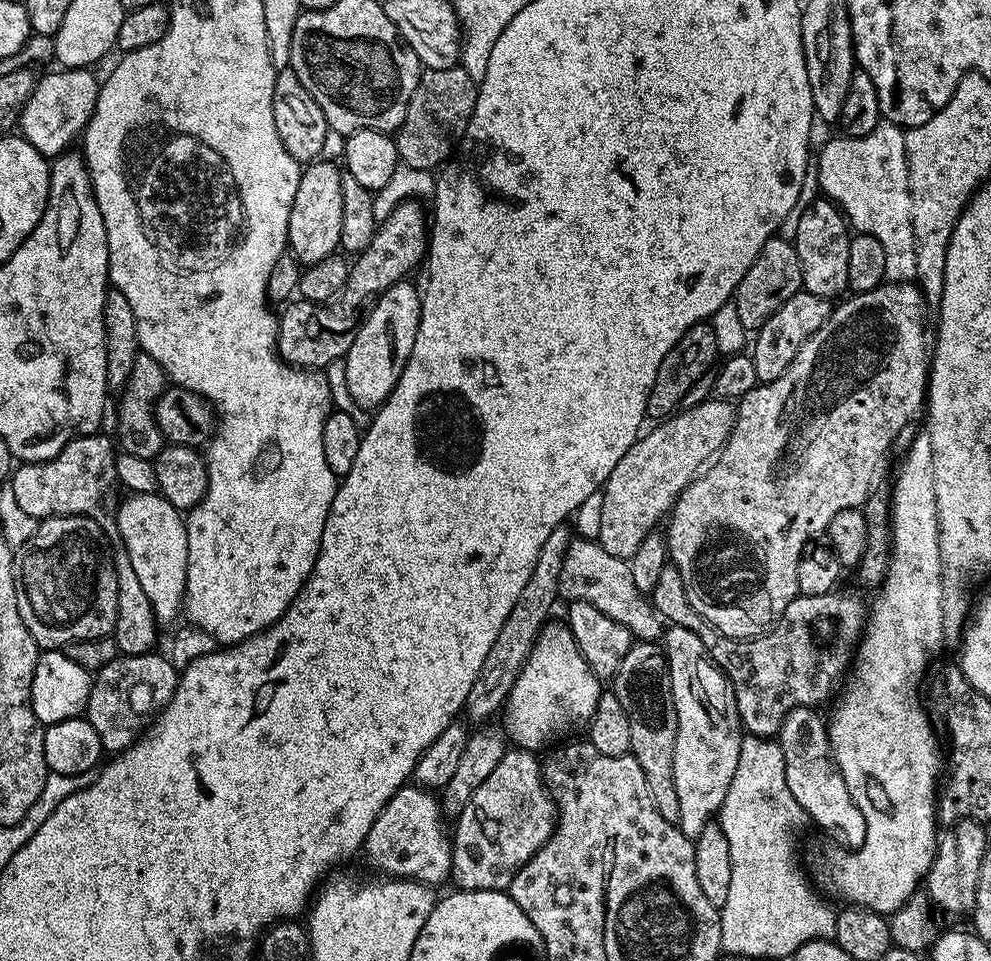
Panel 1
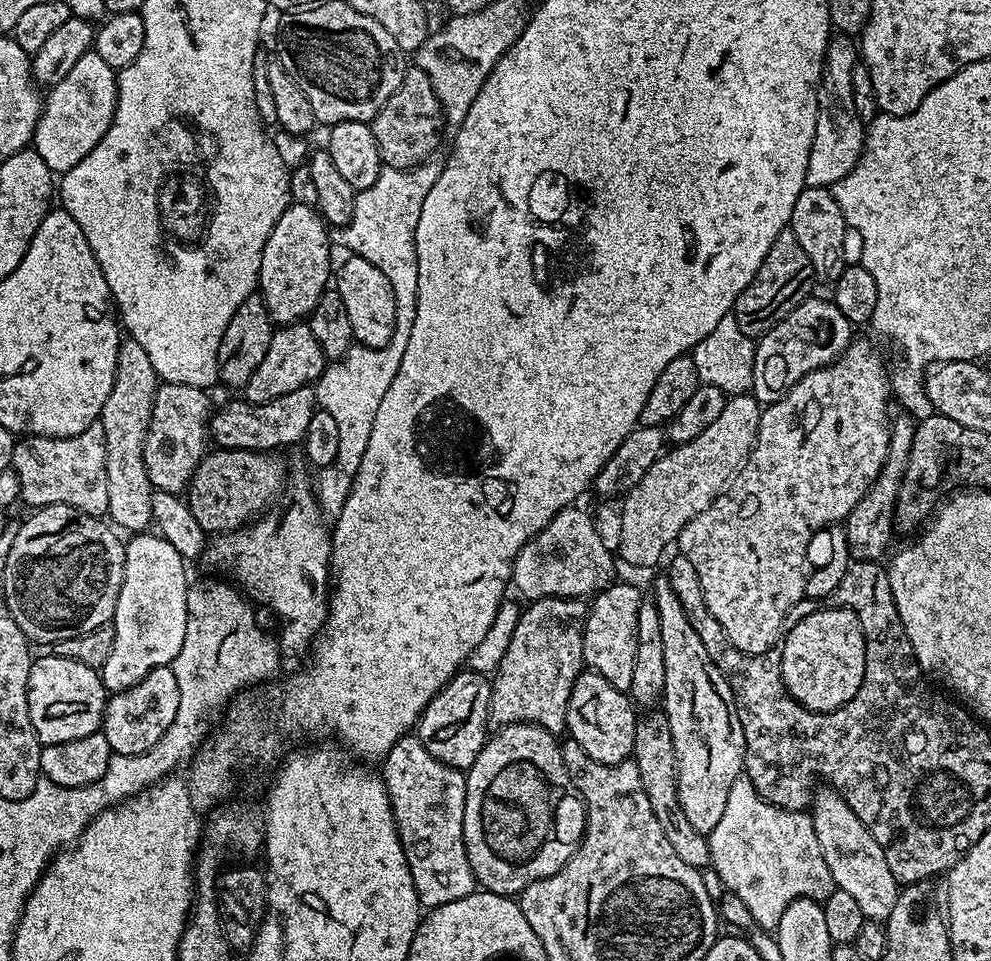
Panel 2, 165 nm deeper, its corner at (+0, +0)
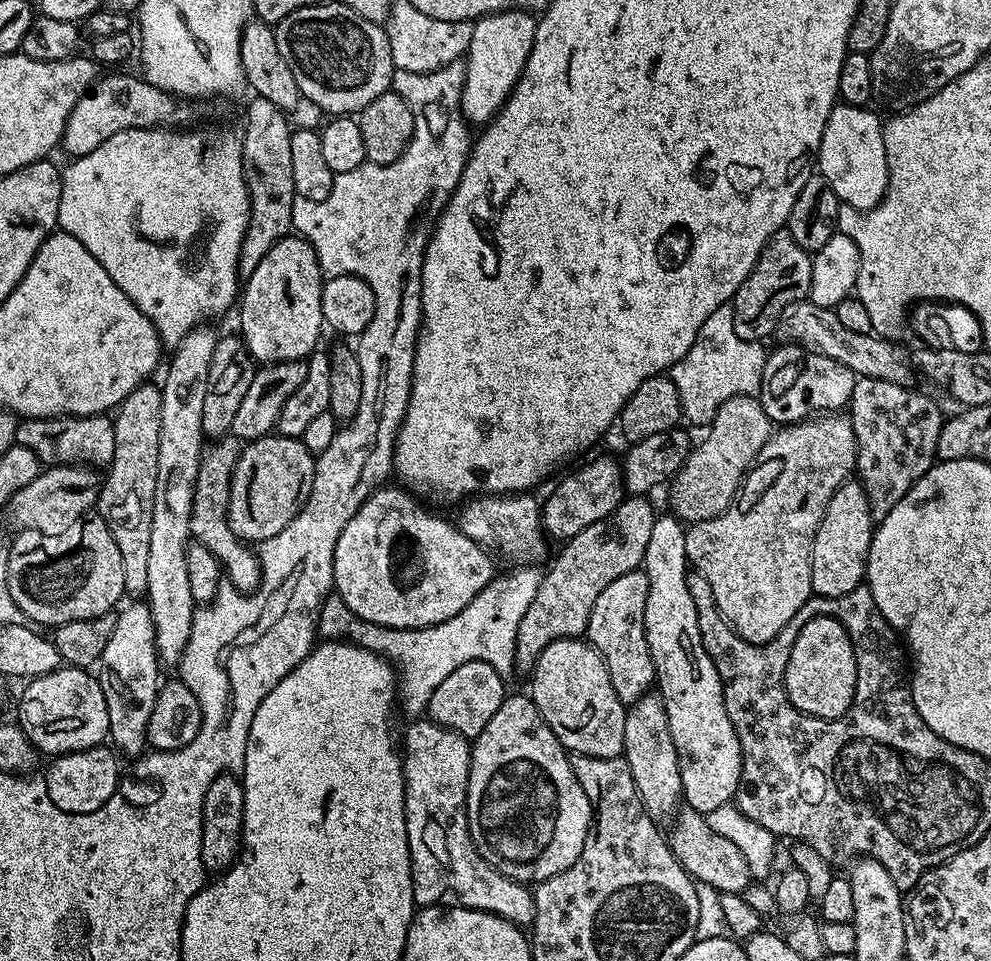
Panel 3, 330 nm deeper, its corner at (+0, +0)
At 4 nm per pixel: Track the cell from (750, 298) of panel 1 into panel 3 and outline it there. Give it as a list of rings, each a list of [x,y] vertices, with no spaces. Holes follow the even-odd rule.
[[[787,227],[778,231],[766,242],[754,270],[738,286],[732,295],[730,305],[734,314],[734,329],[742,339],[751,341],[767,341],[767,336],[777,331],[778,325],[784,319],[784,313],[792,307],[809,299],[811,290],[812,259],[810,253],[798,242],[794,242]]]

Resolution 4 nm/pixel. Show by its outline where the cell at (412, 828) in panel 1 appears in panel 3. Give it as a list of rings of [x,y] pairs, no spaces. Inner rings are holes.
[[[416,718],[402,732],[402,763],[404,765],[404,809],[406,834],[412,859],[412,889],[416,904],[436,906],[443,896],[453,896],[457,905],[493,912],[511,924],[531,925],[534,918],[534,892],[529,885],[506,878],[478,854],[468,829],[468,771],[472,757],[469,737],[435,724],[431,718]]]

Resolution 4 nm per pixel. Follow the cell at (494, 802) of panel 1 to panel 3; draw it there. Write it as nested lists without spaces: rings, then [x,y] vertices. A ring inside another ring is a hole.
[[[505,695],[494,718],[486,722],[486,730],[474,737],[471,745],[468,829],[480,857],[506,878],[529,886],[574,866],[592,830],[592,803],[574,774],[569,753],[542,718],[531,695]]]

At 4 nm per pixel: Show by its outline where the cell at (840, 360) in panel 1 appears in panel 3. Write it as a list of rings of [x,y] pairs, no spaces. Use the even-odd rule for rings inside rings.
[[[820,414],[799,424],[785,424],[777,427],[762,446],[732,505],[721,516],[687,529],[689,565],[706,578],[718,610],[744,640],[751,644],[770,642],[813,595],[812,547],[816,531],[830,498],[853,475],[855,467],[856,434],[847,415]]]

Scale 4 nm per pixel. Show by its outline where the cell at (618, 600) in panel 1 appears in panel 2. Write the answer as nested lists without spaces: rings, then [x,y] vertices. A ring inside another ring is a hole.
[[[580,506],[563,508],[538,535],[527,540],[520,547],[520,553],[512,563],[511,583],[525,596],[525,601],[541,600],[547,596],[570,596],[573,598],[591,598],[596,593],[607,588],[617,579],[617,557],[608,549],[606,541],[600,537],[598,529],[592,525],[592,520],[580,509]]]

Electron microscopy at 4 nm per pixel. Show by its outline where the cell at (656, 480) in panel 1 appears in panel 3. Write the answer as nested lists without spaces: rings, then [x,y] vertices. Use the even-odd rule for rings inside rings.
[[[736,396],[723,402],[717,410],[710,431],[712,433],[701,444],[699,441],[693,447],[688,461],[672,477],[667,489],[672,503],[671,515],[689,525],[721,516],[732,505],[762,446],[766,446],[772,435],[774,425],[756,396]]]

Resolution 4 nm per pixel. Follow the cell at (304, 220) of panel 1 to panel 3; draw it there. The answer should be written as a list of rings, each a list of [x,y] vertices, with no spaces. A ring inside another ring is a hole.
[[[289,234],[270,246],[254,274],[243,281],[242,295],[238,300],[238,332],[257,365],[304,360],[317,351],[320,331],[326,328],[322,314],[325,279],[310,242]]]

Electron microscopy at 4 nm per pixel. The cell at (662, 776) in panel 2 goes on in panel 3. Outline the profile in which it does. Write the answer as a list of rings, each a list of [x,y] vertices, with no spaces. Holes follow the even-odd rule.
[[[681,806],[676,809],[670,827],[672,836],[670,834],[667,837],[668,846],[676,855],[676,861],[686,869],[697,884],[714,886],[714,890],[719,893],[747,893],[748,883],[752,884],[754,879],[745,855],[730,842],[729,838],[724,838],[710,828],[705,813]]]

